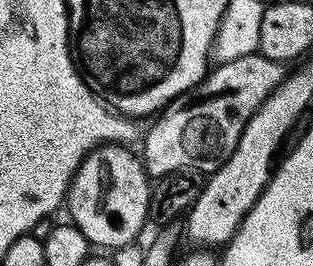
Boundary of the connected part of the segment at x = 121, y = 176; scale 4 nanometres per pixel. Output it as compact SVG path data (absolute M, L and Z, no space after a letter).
M105 143L93 148L78 166L69 183L68 219L89 239L90 245L121 248L129 244L149 220L151 177L145 171L142 157L124 143Z

